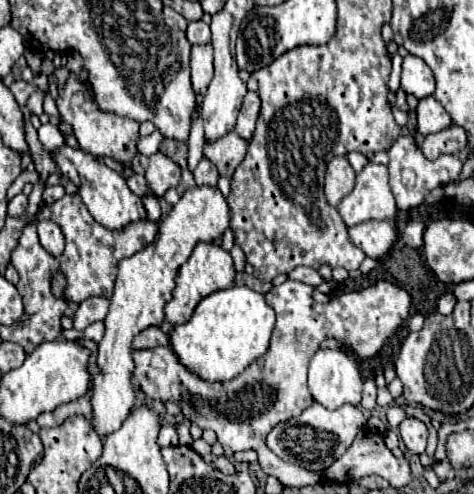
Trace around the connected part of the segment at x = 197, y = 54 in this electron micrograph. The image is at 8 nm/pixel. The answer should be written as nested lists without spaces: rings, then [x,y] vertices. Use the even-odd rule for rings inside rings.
[[[192,45],[192,87],[196,93],[204,95],[208,83],[212,81],[212,45]]]

